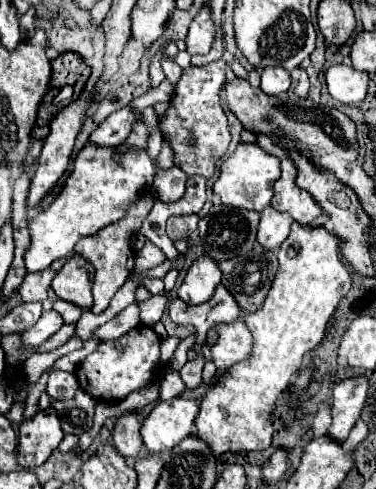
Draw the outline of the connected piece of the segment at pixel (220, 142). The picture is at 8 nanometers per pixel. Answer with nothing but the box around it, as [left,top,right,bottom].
[157,61,231,179]

